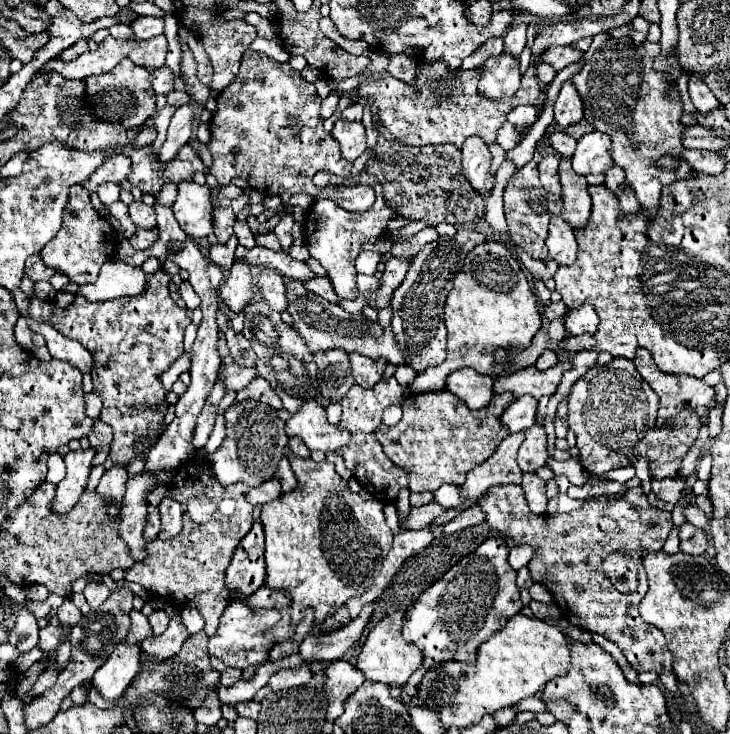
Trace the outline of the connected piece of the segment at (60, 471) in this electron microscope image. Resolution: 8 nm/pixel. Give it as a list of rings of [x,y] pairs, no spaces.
[[[51,454],[49,462],[49,472],[47,472],[47,482],[53,482],[53,484],[59,484],[63,478],[65,478],[65,464],[63,464],[63,458],[59,454]]]

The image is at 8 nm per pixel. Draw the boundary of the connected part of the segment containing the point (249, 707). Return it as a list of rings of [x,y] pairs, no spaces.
[[[249,700],[249,702],[239,702],[237,706],[235,706],[235,710],[237,710],[237,714],[239,716],[247,716],[247,718],[257,718],[259,716],[259,710],[261,710],[261,704],[259,702],[255,702],[255,700]]]

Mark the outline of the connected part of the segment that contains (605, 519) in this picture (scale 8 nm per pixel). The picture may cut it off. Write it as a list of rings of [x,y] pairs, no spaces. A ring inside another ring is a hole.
[[[515,484],[489,488],[477,504],[485,510],[485,520],[491,528],[513,538],[517,544],[533,544],[537,548],[537,556],[527,568],[533,580],[553,594],[561,614],[571,620],[573,626],[597,632],[615,642],[637,672],[663,674],[673,670],[663,632],[647,624],[637,610],[647,592],[641,560],[649,552],[649,546],[657,546],[657,550],[663,548],[673,528],[671,512],[651,506],[641,488],[633,488],[621,498],[609,498],[607,494],[587,498],[581,508],[559,516],[535,516],[527,508],[523,490]],[[613,552],[625,552],[637,564],[639,588],[635,592],[621,594],[605,576],[603,560]]]

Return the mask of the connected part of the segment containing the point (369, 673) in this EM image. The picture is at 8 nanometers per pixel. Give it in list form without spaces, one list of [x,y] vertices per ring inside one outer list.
[[[393,612],[389,616],[385,616],[383,620],[379,620],[363,648],[361,648],[361,654],[357,658],[357,668],[365,674],[365,678],[373,680],[373,682],[383,682],[383,684],[397,684],[397,686],[403,686],[407,682],[407,678],[421,666],[423,662],[423,654],[417,646],[413,646],[411,642],[405,642],[403,636],[401,636],[401,622],[403,622],[403,612]]]

